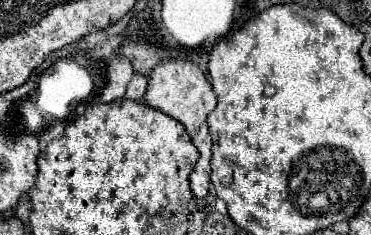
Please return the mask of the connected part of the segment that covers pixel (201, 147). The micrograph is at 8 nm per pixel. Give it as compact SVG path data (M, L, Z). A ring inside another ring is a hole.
M164 60L162 64L158 64L152 70L150 80L148 80L148 88L146 88L146 94L142 100L150 108L156 108L156 110L160 110L184 124L192 144L198 148L198 154L200 154L200 158L196 160L196 164L190 172L190 188L198 200L206 198L208 186L210 186L210 158L212 158L212 152L210 152L212 140L210 140L206 118L216 106L216 96L212 92L210 82L202 74L202 70L190 60Z

